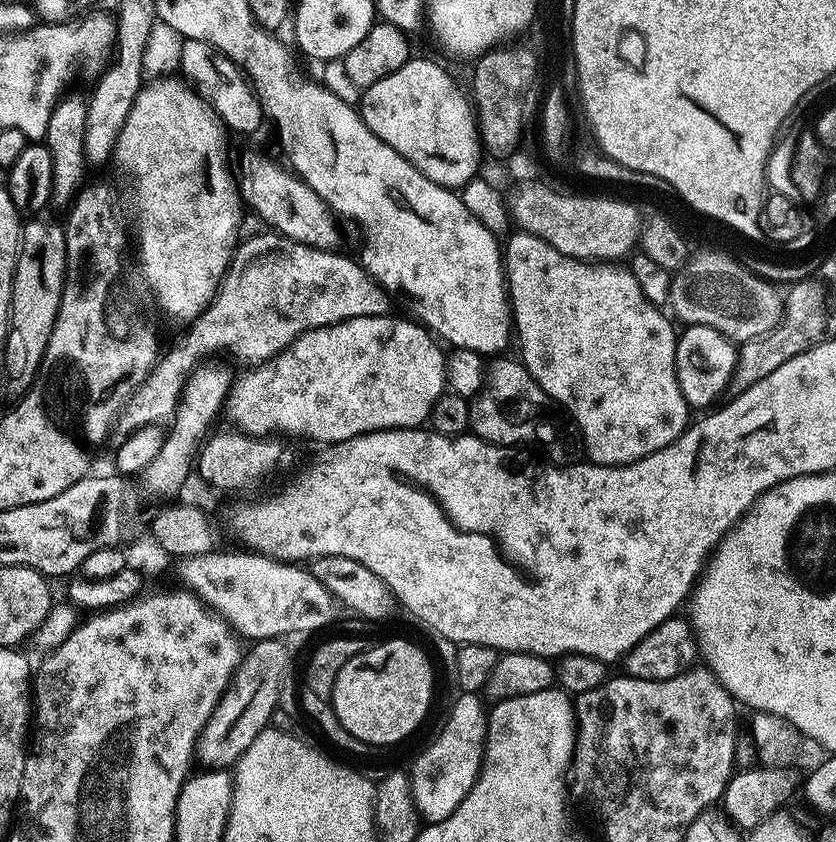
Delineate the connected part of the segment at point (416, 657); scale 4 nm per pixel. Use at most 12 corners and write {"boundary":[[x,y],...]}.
{"boundary":[[408,640],[365,647],[334,682],[354,738],[404,740],[428,716],[432,664]]}

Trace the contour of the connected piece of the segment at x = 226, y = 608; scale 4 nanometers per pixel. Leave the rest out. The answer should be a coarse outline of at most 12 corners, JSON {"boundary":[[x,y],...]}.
{"boundary":[[256,550],[183,557],[181,581],[252,642],[316,632],[334,598]]}

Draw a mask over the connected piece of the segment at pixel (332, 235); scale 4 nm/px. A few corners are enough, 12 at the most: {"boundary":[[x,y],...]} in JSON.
{"boundary":[[260,152],[238,168],[241,201],[279,235],[323,252],[337,217]]}

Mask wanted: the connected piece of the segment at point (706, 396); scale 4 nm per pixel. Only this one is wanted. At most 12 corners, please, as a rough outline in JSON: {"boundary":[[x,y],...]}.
{"boundary":[[690,324],[676,342],[678,386],[708,410],[737,375],[738,348]]}

